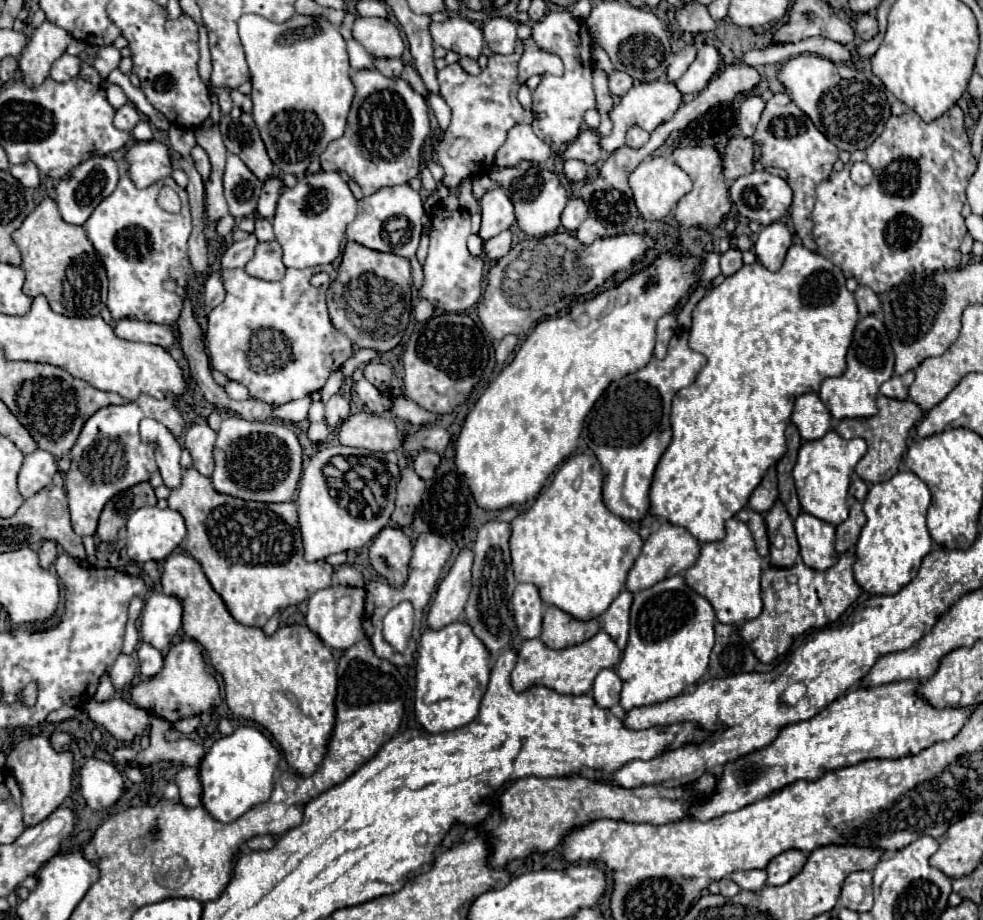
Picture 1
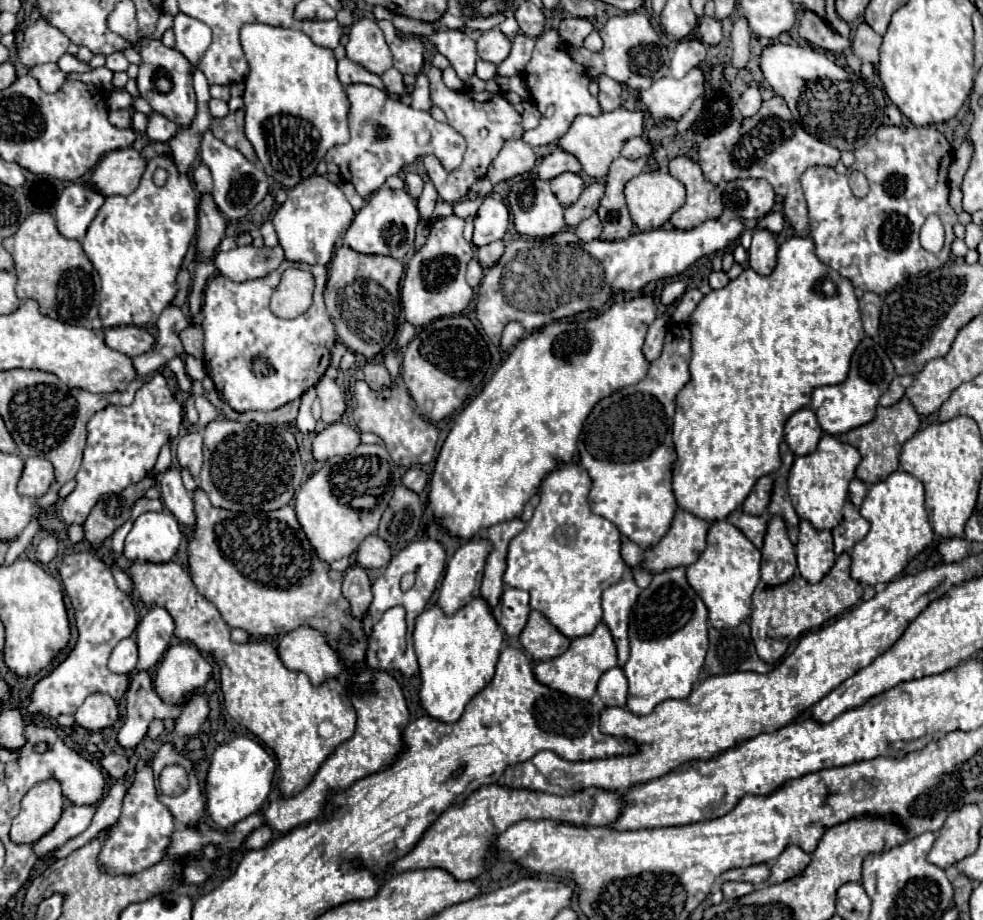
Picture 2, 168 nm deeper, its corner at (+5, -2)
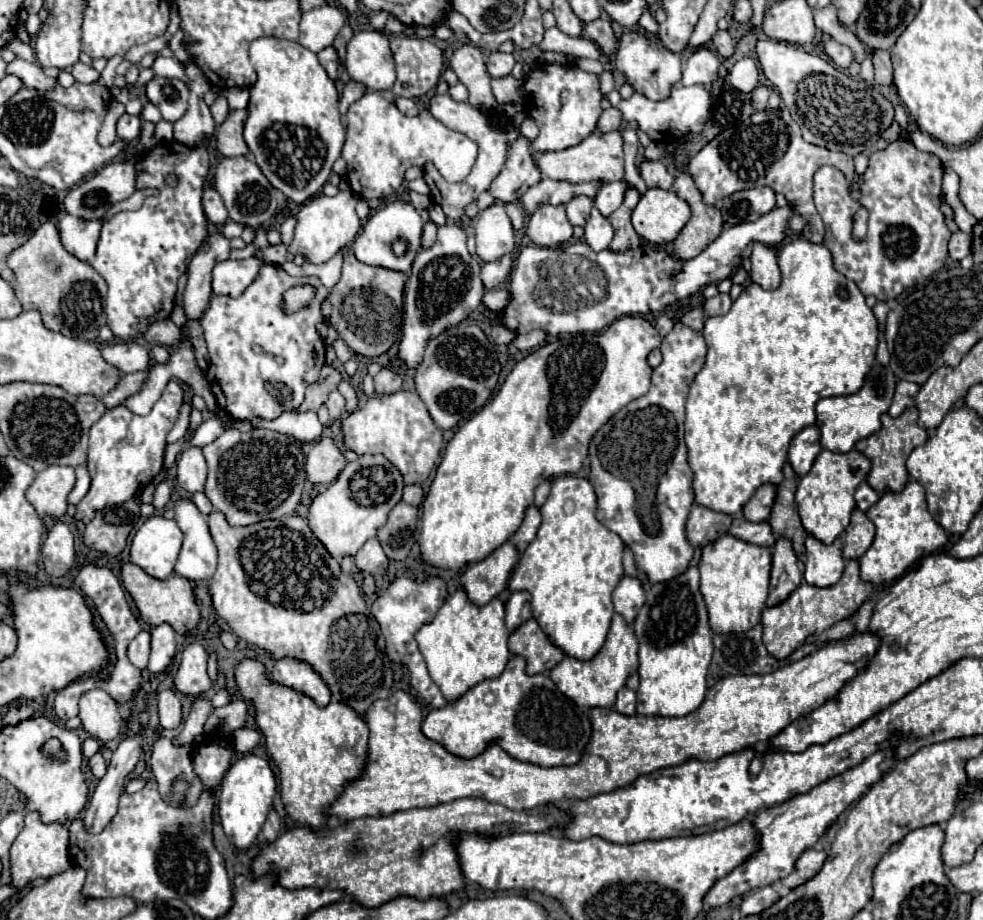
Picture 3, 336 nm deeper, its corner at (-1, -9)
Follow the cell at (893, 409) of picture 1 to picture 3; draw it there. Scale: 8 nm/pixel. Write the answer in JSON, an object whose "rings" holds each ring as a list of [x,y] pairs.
{"rings":[[[916,406],[906,408],[898,418],[892,418],[888,414],[882,416],[882,428],[868,436],[862,438],[856,444],[856,450],[866,454],[866,458],[870,458],[872,462],[872,470],[868,474],[868,484],[876,490],[876,492],[898,492],[904,488],[904,484],[908,482],[908,470],[906,470],[906,458],[910,456],[910,452],[916,446],[922,446],[926,442],[928,434],[924,428],[918,426],[918,410]]]}

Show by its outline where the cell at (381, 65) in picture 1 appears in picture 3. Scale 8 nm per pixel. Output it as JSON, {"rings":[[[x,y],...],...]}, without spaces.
{"rings":[[[396,96],[394,104],[396,104],[396,106],[398,106],[398,110],[400,110],[400,112],[404,112],[406,116],[416,116],[416,114],[418,114],[418,108],[416,108],[416,104],[414,104],[414,100],[412,100],[412,98]]]}

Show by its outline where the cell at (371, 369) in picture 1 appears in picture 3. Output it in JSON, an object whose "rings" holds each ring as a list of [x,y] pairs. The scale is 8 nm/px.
{"rings":[[[384,368],[374,376],[374,386],[376,386],[376,394],[398,392],[402,388],[402,376]]]}

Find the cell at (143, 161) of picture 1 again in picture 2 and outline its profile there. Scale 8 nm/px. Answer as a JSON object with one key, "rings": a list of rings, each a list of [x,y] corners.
{"rings":[[[126,147],[120,151],[110,151],[92,171],[88,185],[102,197],[126,197],[138,187],[144,169],[146,161],[136,149]]]}

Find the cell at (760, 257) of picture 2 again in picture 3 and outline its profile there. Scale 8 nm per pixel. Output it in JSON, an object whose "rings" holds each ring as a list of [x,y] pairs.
{"rings":[[[754,244],[752,250],[752,282],[760,284],[764,290],[776,290],[780,286],[780,270],[776,264],[776,252],[766,244]]]}

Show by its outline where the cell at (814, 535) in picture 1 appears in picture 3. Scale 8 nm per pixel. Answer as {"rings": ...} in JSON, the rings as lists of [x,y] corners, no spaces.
{"rings":[[[814,536],[806,538],[806,570],[804,578],[812,586],[834,586],[844,570],[843,544],[840,538],[832,544],[822,544]]]}

